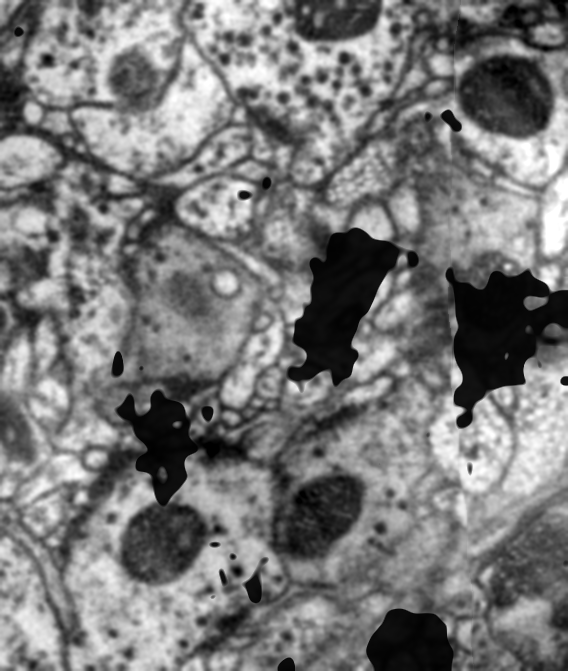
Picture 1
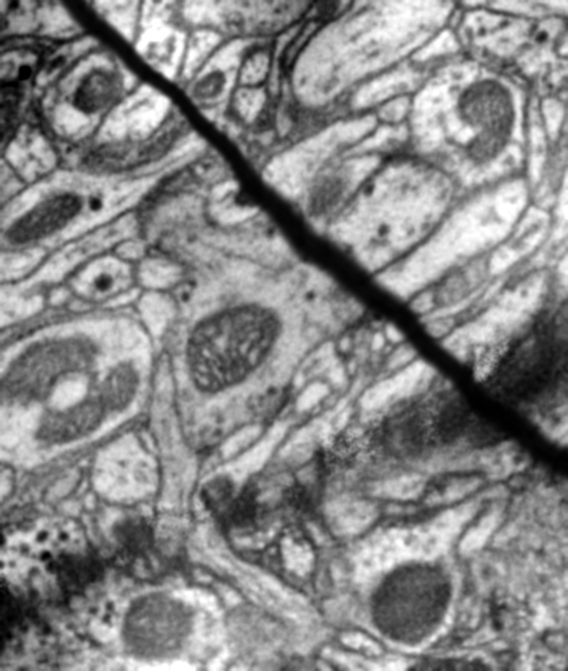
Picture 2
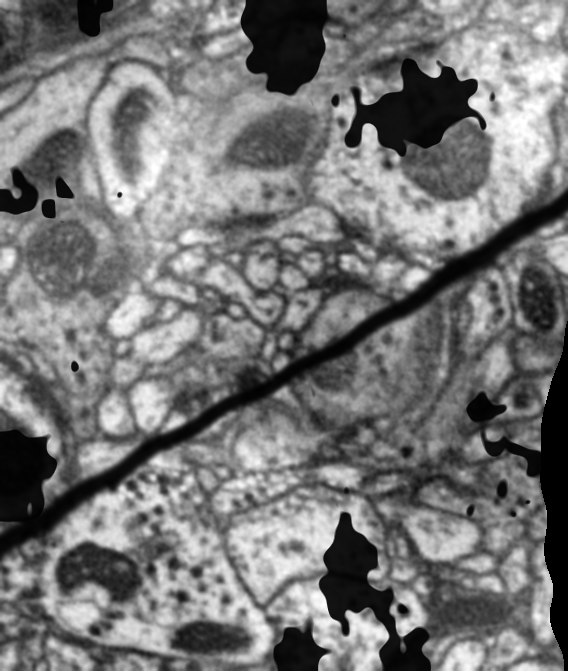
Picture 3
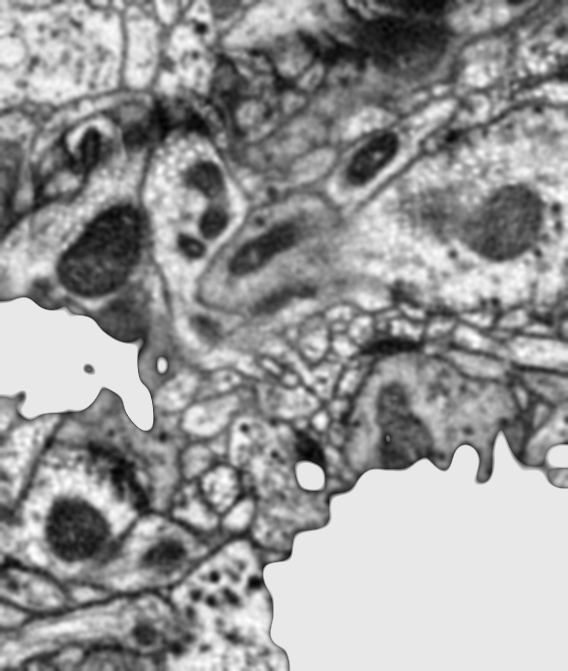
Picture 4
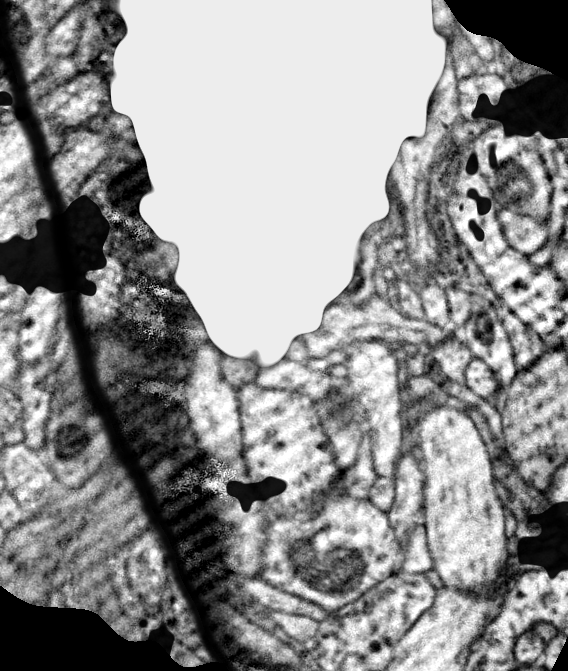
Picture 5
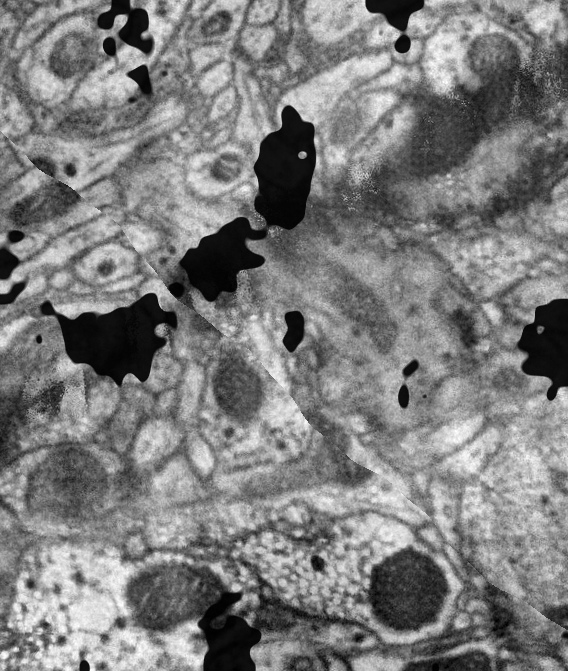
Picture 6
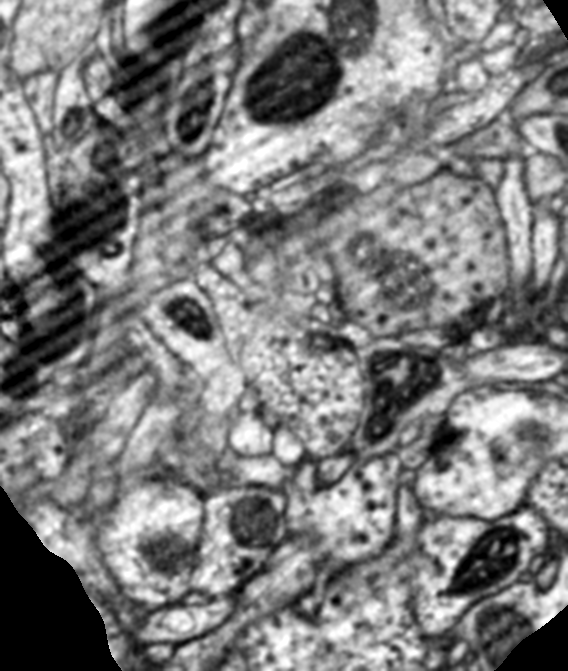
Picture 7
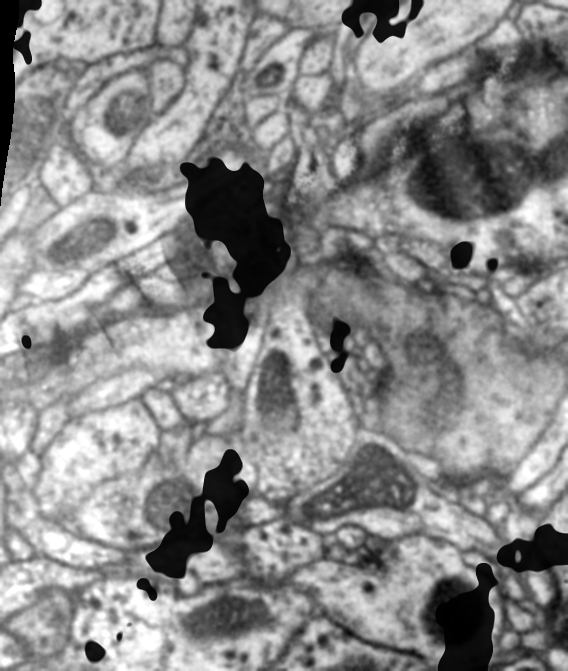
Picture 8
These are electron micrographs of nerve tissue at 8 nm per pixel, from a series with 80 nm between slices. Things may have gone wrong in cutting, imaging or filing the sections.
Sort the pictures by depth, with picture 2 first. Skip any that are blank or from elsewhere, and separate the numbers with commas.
2, 5, 6, 8, 7, 4, 3, 1

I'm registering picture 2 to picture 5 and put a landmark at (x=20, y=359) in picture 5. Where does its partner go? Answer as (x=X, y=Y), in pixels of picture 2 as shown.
(x=489, y=474)

